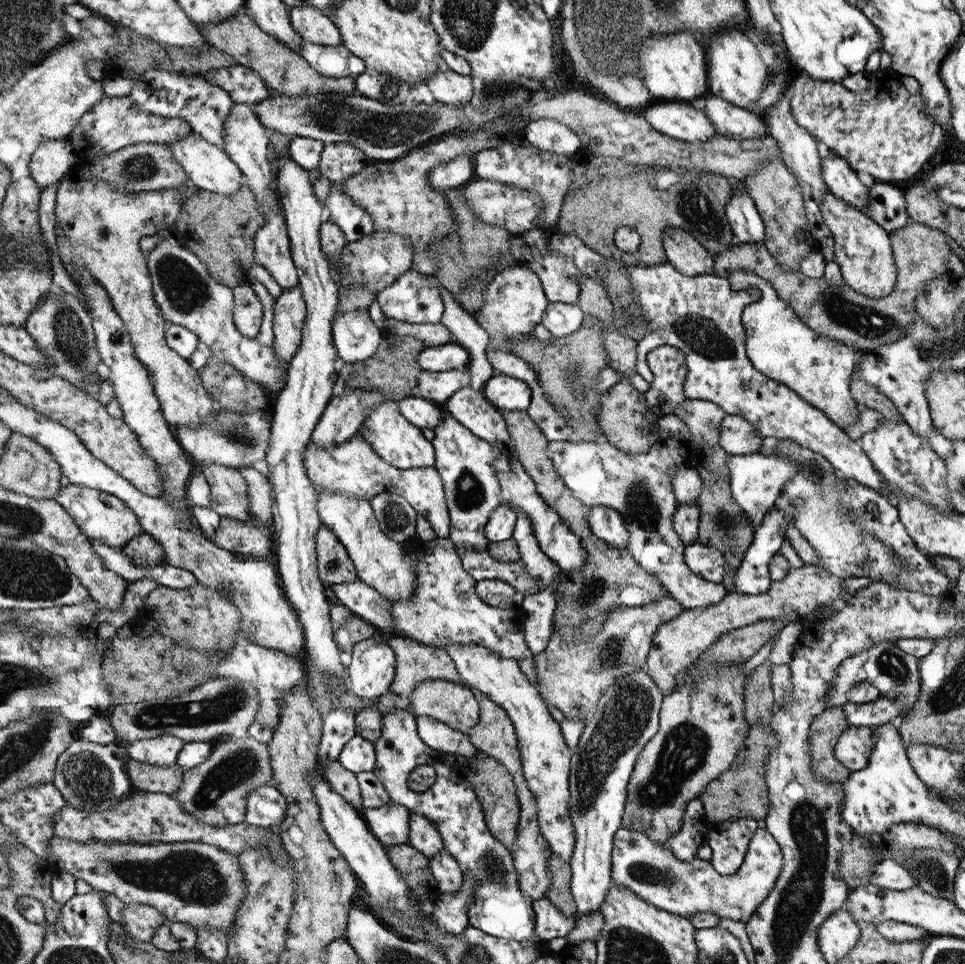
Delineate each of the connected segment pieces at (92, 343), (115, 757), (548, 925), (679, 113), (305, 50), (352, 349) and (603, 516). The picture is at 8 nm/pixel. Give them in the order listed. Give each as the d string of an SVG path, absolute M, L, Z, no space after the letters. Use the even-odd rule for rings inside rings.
M63 290L48 295L32 313L26 327L39 341L39 347L51 357L54 374L83 390L99 384L99 373L105 373L106 369L97 344L95 321L91 311L78 297Z
M78 740L68 748L59 760L55 785L67 797L70 807L83 808L88 812L106 812L127 799L134 790L127 772L128 742L98 744L93 741Z
M546 897L534 901L535 932L542 940L562 938L575 929L575 916L568 918Z
M688 101L651 104L640 114L660 133L688 143L706 142L717 134L700 105Z
M304 40L297 50L316 72L328 78L355 77L367 67L361 58L352 54L343 44L324 46Z
M366 310L338 313L332 323L332 336L339 364L371 358L384 333L370 320Z
M592 506L588 512L590 527L596 536L616 549L626 549L630 542L630 530L623 515L614 508Z

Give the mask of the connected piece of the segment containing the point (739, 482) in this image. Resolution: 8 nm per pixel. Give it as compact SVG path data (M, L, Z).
M762 452L749 455L729 455L727 465L730 469L731 481L731 500L736 506L740 506L742 514L745 516L747 526L762 526L766 516L775 506L776 500L783 492L783 486L787 483L798 470L798 463L792 459L787 459L784 455L767 455Z

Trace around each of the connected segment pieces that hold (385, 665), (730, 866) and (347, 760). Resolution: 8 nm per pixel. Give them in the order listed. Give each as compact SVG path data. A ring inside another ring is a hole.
M370 638L353 646L352 663L348 666L348 678L345 685L351 693L356 696L367 698L374 704L382 695L390 691L391 684L394 682L394 650L390 648L384 639Z
M730 819L717 823L706 837L712 849L710 864L721 876L732 876L743 863L750 839L758 830L758 821Z
M356 735L344 744L337 760L350 772L370 772L375 767L375 747L368 740Z

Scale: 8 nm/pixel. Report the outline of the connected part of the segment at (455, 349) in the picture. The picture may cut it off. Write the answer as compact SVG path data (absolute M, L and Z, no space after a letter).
M458 342L425 347L417 358L420 367L430 372L458 370L469 364L470 360L470 353Z

